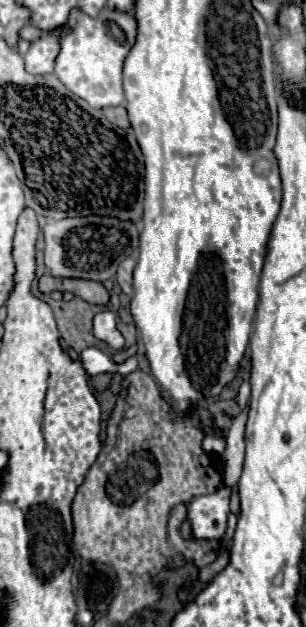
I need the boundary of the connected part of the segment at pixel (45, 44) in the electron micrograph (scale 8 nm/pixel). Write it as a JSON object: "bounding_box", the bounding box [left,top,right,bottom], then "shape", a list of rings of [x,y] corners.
{"bounding_box":[25,34,61,74],"shape":[[[47,34],[47,36],[35,40],[31,44],[29,52],[25,54],[25,70],[29,74],[49,74],[49,72],[53,72],[59,50],[61,50],[59,36]]]}

